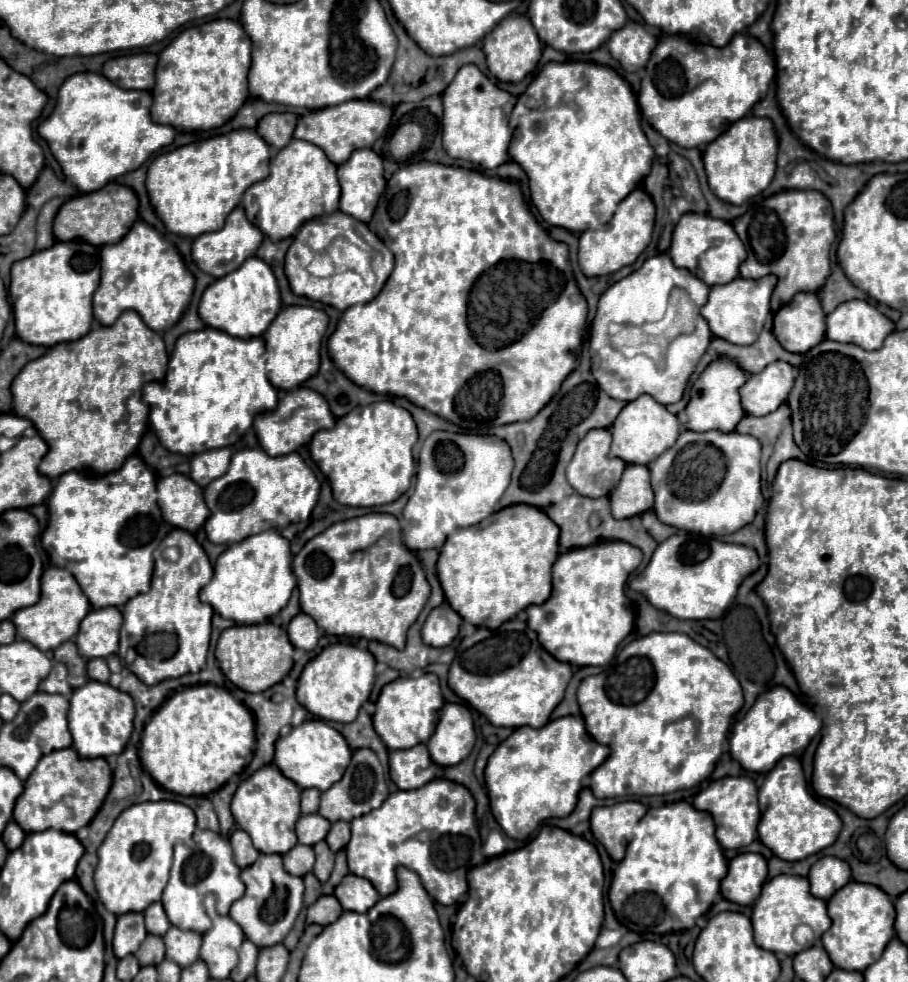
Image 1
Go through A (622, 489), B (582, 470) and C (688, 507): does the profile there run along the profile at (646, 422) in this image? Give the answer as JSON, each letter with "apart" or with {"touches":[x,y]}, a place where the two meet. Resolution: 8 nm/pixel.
{"A":{"touches":[637,464]},"B":{"touches":[610,449]},"C":{"touches":[666,450]}}

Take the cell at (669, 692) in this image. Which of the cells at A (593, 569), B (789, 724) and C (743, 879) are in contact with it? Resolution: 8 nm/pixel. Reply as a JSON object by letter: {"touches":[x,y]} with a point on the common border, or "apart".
{"A":{"touches":[612,659]},"B":{"touches":[729,731]},"C":"apart"}

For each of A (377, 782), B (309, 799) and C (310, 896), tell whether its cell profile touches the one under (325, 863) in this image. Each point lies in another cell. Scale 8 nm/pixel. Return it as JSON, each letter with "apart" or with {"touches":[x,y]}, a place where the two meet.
{"A":"apart","B":"apart","C":{"touches":[316,877]}}

